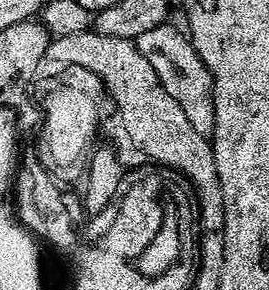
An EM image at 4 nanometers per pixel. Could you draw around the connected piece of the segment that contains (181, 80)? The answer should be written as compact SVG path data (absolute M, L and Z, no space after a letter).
M163 24L152 28L152 32L144 32L136 39L138 51L145 56L148 64L156 72L162 86L180 104L184 116L196 128L196 132L203 136L213 135L214 132L214 99L212 97L212 79L210 70L200 60L193 44L185 33L182 34L171 24Z

